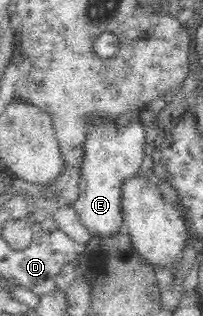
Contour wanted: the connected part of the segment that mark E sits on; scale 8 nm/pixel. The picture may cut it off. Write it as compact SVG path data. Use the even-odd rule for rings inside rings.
M95 120L93 125L95 129L84 143L86 155L80 169L80 192L73 206L79 220L93 237L110 239L125 229L121 202L122 185L128 179L144 173L141 167L148 152L145 148L146 132L141 122L132 122L120 129L115 122L110 126L100 126Z

